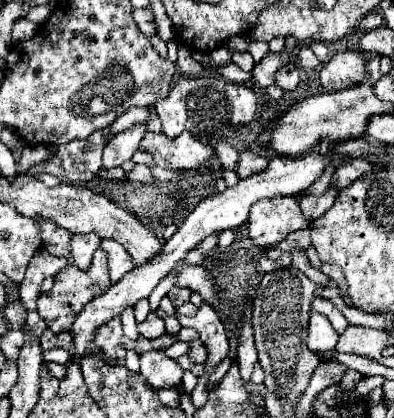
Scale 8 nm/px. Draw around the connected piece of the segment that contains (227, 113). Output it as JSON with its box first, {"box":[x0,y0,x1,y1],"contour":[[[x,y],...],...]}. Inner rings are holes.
{"box":[155,77,257,139],"contour":[[[179,77],[171,87],[169,97],[155,103],[157,115],[163,123],[163,133],[167,137],[177,137],[183,131],[199,139],[229,139],[237,129],[243,129],[255,119],[257,93],[245,83],[231,83],[223,77]]]}

